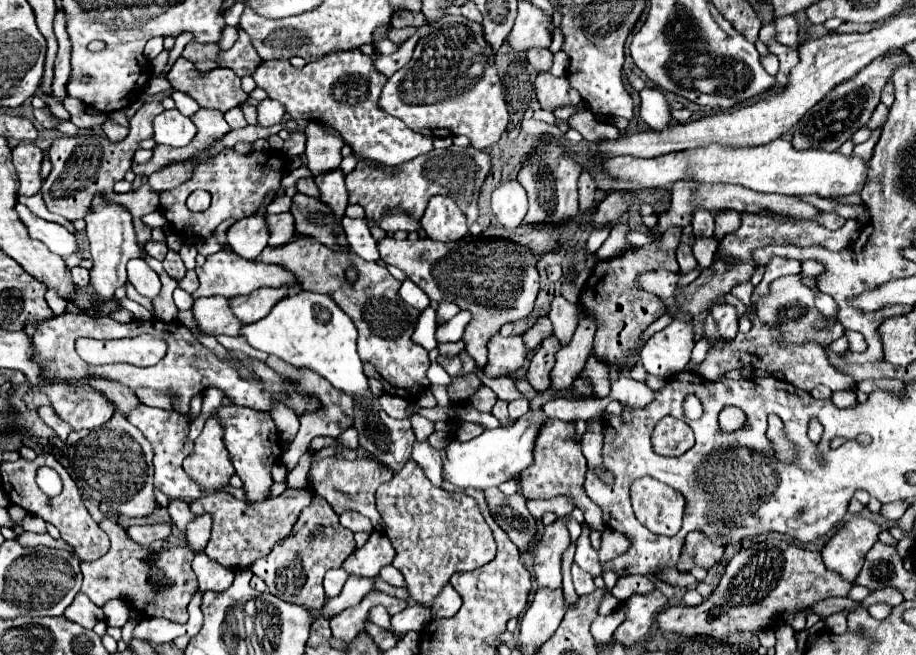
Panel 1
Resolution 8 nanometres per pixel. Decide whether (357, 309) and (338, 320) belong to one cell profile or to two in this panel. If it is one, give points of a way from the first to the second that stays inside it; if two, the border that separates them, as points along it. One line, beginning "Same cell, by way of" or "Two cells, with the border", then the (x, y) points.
Two cells, with the border (312, 291), (330, 294), (335, 299), (335, 302), (338, 302), (338, 305), (347, 313), (347, 316), (351, 317), (358, 330), (357, 350), (359, 354)

